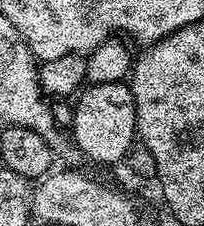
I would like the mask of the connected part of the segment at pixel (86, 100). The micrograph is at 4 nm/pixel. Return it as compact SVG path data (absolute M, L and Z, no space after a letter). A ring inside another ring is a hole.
M128 82L86 86L75 102L73 135L77 138L78 149L93 163L120 164L137 139L137 110Z

